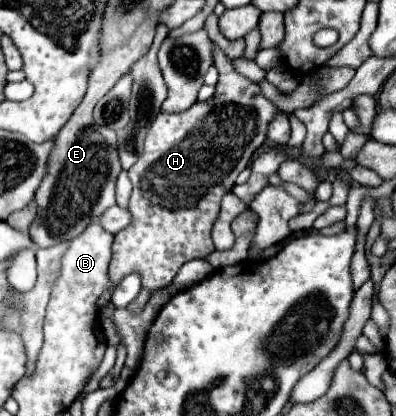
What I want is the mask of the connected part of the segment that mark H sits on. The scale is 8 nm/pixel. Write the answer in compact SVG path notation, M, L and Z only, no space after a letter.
M213 46L213 66L219 70L215 94L205 102L193 104L187 112L159 114L145 138L145 154L129 170L129 178L133 182L129 210L133 220L127 228L115 234L113 256L109 264L111 288L97 302L99 318L125 276L139 274L141 286L149 292L157 292L171 284L185 262L193 258L207 258L215 250L211 230L221 210L221 198L235 186L235 178L245 166L249 166L253 152L267 138L267 124L275 116L277 106L261 94L261 88L255 82L239 76L231 58L217 46Z

